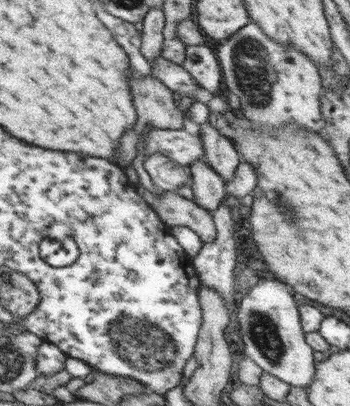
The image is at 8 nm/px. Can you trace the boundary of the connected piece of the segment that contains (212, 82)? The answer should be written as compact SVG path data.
M186 45L185 56L181 69L186 69L202 88L213 94L219 93L222 82L221 66L211 48L207 45Z

